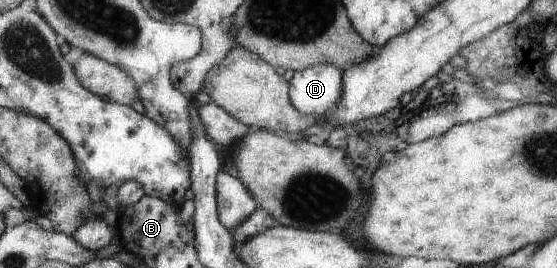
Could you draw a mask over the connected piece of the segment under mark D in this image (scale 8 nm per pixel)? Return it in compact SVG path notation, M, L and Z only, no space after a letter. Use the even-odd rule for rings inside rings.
M318 63L295 70L289 80L289 99L302 114L314 113L317 117L336 104L342 96L342 70L330 63Z

